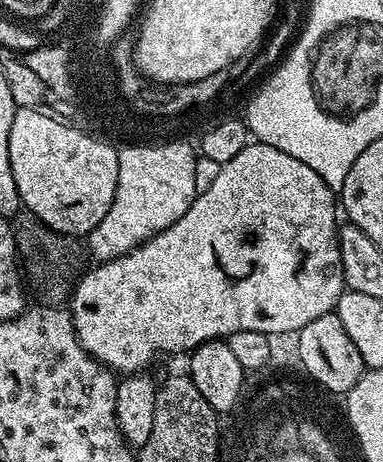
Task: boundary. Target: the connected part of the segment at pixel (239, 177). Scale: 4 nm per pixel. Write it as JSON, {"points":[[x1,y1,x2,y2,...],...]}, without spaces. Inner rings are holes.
{"points":[[258,140,252,141,241,152,237,152,233,160,220,165,217,180,213,180,213,184,209,184,209,188,196,197,189,212,181,220,177,220,160,234,154,234,142,246,135,247,128,254,120,254,117,258,109,258,95,264,99,266,92,265,75,283,74,291,69,299,69,313,71,323,75,325,75,334,79,337,79,343,87,349,92,358,96,358,108,370,130,376,146,371,146,366,158,354,184,353,183,355,186,355,197,349,202,342,225,340,233,332,252,330,268,336,291,333,294,335,303,330,305,324,332,313,345,291,343,256,339,251,341,222,335,219,335,210,337,214,336,191,328,188,325,180,321,180,321,176,317,176,317,172,313,172,309,164,301,164,297,156,289,156,289,152,281,152,281,148,273,148]]}

